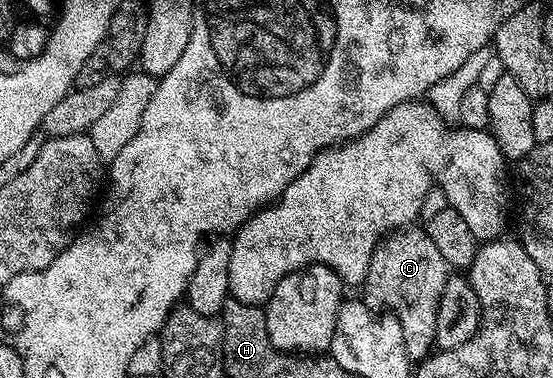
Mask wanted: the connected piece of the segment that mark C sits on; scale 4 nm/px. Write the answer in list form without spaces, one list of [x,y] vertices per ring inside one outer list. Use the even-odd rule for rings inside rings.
[[[417,225],[389,232],[388,235],[378,239],[377,248],[371,253],[371,265],[367,269],[363,290],[369,294],[368,302],[374,308],[393,315],[399,321],[410,360],[420,361],[434,350],[435,317],[445,282],[449,279],[450,274],[451,268],[443,261],[443,253],[439,253],[439,249],[435,249],[435,241],[431,241],[427,232]]]

